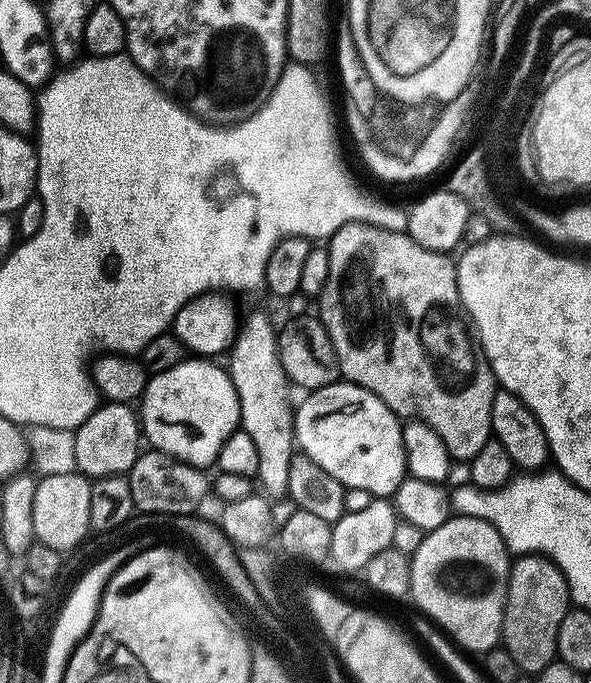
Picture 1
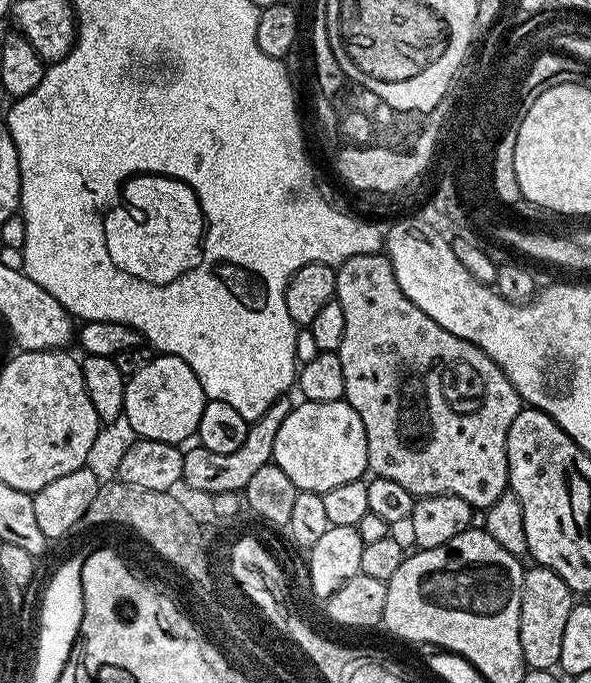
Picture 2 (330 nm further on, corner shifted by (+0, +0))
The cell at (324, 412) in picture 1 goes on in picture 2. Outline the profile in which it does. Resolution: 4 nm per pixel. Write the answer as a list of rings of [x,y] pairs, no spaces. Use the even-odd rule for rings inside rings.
[[[345,399],[297,403],[274,438],[272,460],[302,492],[322,494],[334,490],[334,486],[342,486],[342,482],[361,479],[368,472],[368,455],[366,430],[362,418],[358,418],[358,410],[350,407]]]

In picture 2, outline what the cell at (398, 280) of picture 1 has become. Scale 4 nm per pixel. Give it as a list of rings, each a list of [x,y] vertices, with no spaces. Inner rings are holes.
[[[375,252],[374,254],[358,254],[351,256],[336,268],[336,301],[342,306],[342,314],[346,318],[346,330],[342,333],[340,347],[340,361],[342,375],[346,378],[344,399],[350,407],[358,410],[358,418],[362,418],[362,426],[366,430],[366,454],[368,455],[368,472],[373,477],[390,478],[390,482],[398,482],[414,498],[421,496],[457,496],[462,498],[474,510],[487,510],[494,506],[494,502],[509,491],[508,486],[508,459],[506,458],[506,434],[510,430],[510,422],[520,413],[522,401],[514,390],[510,378],[498,365],[495,364],[481,348],[450,334],[434,318],[430,318],[398,286],[398,278],[394,274],[392,264],[387,255]]]

